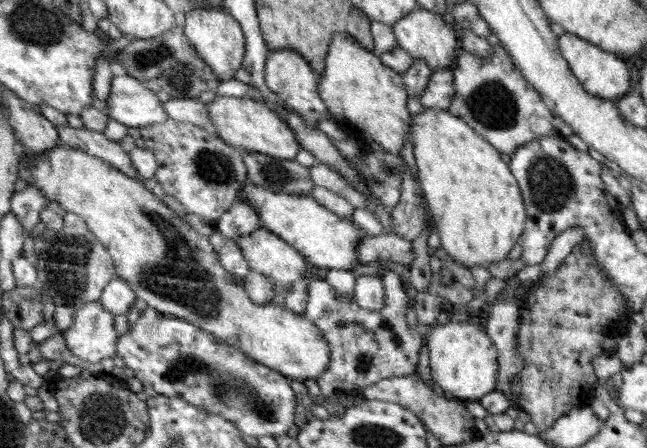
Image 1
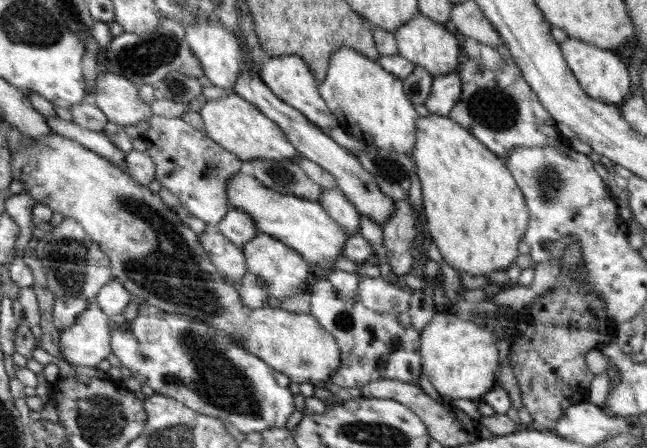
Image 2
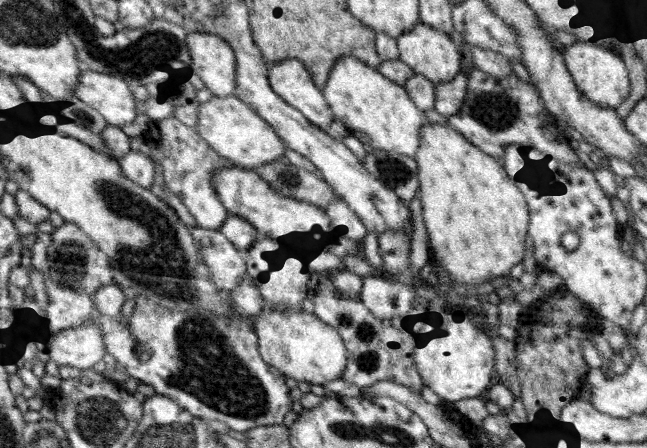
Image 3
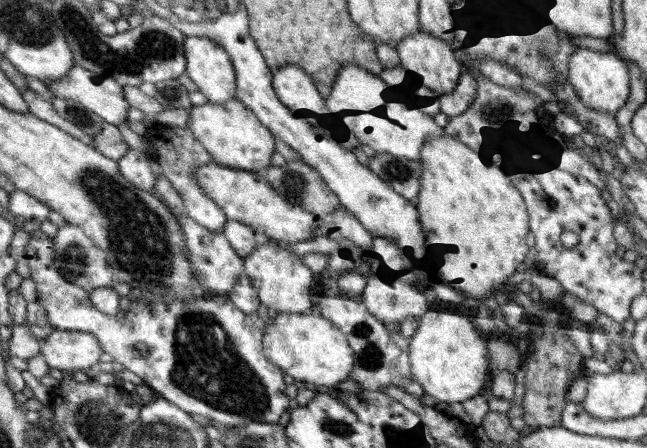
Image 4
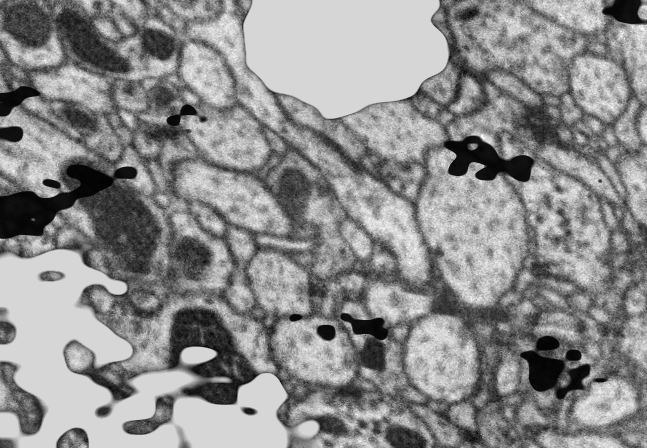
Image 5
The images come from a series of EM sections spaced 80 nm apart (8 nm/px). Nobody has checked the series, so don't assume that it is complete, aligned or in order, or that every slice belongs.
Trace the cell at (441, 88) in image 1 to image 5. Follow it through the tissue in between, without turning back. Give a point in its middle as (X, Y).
(470, 98)

